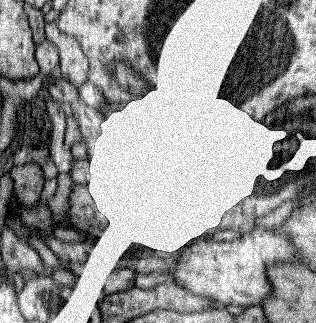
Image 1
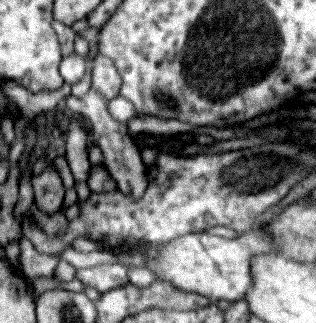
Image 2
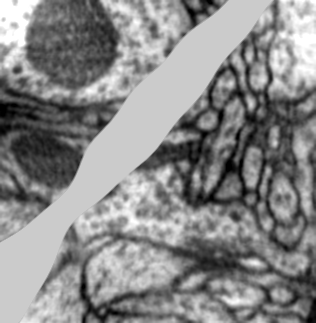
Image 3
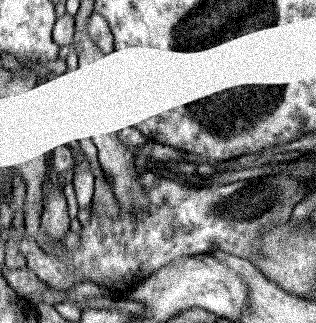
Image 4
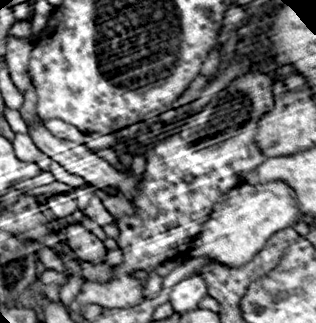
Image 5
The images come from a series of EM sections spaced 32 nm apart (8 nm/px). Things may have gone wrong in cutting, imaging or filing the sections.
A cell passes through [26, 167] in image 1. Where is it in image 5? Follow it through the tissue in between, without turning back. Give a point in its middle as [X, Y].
[83, 240]

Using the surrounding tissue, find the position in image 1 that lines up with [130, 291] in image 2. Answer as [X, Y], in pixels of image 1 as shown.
[134, 293]

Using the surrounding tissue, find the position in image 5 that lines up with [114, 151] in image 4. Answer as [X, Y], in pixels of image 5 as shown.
[97, 168]

